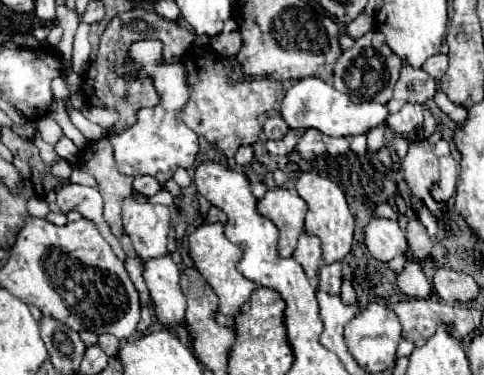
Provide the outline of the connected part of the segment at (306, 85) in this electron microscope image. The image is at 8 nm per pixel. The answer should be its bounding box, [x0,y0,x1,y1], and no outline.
[281,77,387,137]

